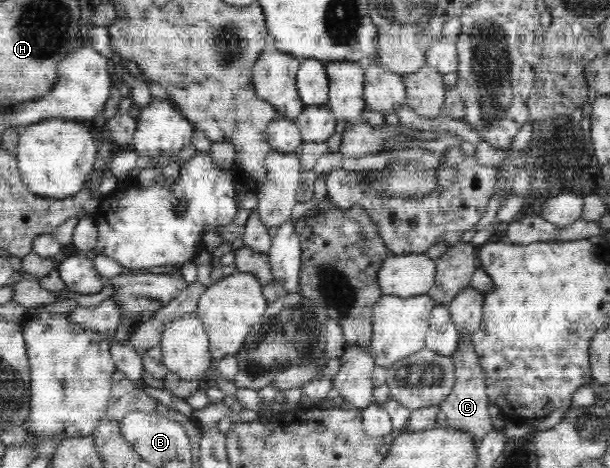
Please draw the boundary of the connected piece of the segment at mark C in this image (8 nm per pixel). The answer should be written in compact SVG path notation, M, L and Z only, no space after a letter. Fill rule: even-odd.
M472 336L460 338L457 351L450 357L455 364L455 384L451 388L451 394L441 402L440 412L444 412L447 427L455 427L461 431L469 431L473 435L473 441L477 448L480 446L480 440L493 431L492 417L489 415L487 386L485 383L485 373L479 363L479 358L475 353L472 344Z

